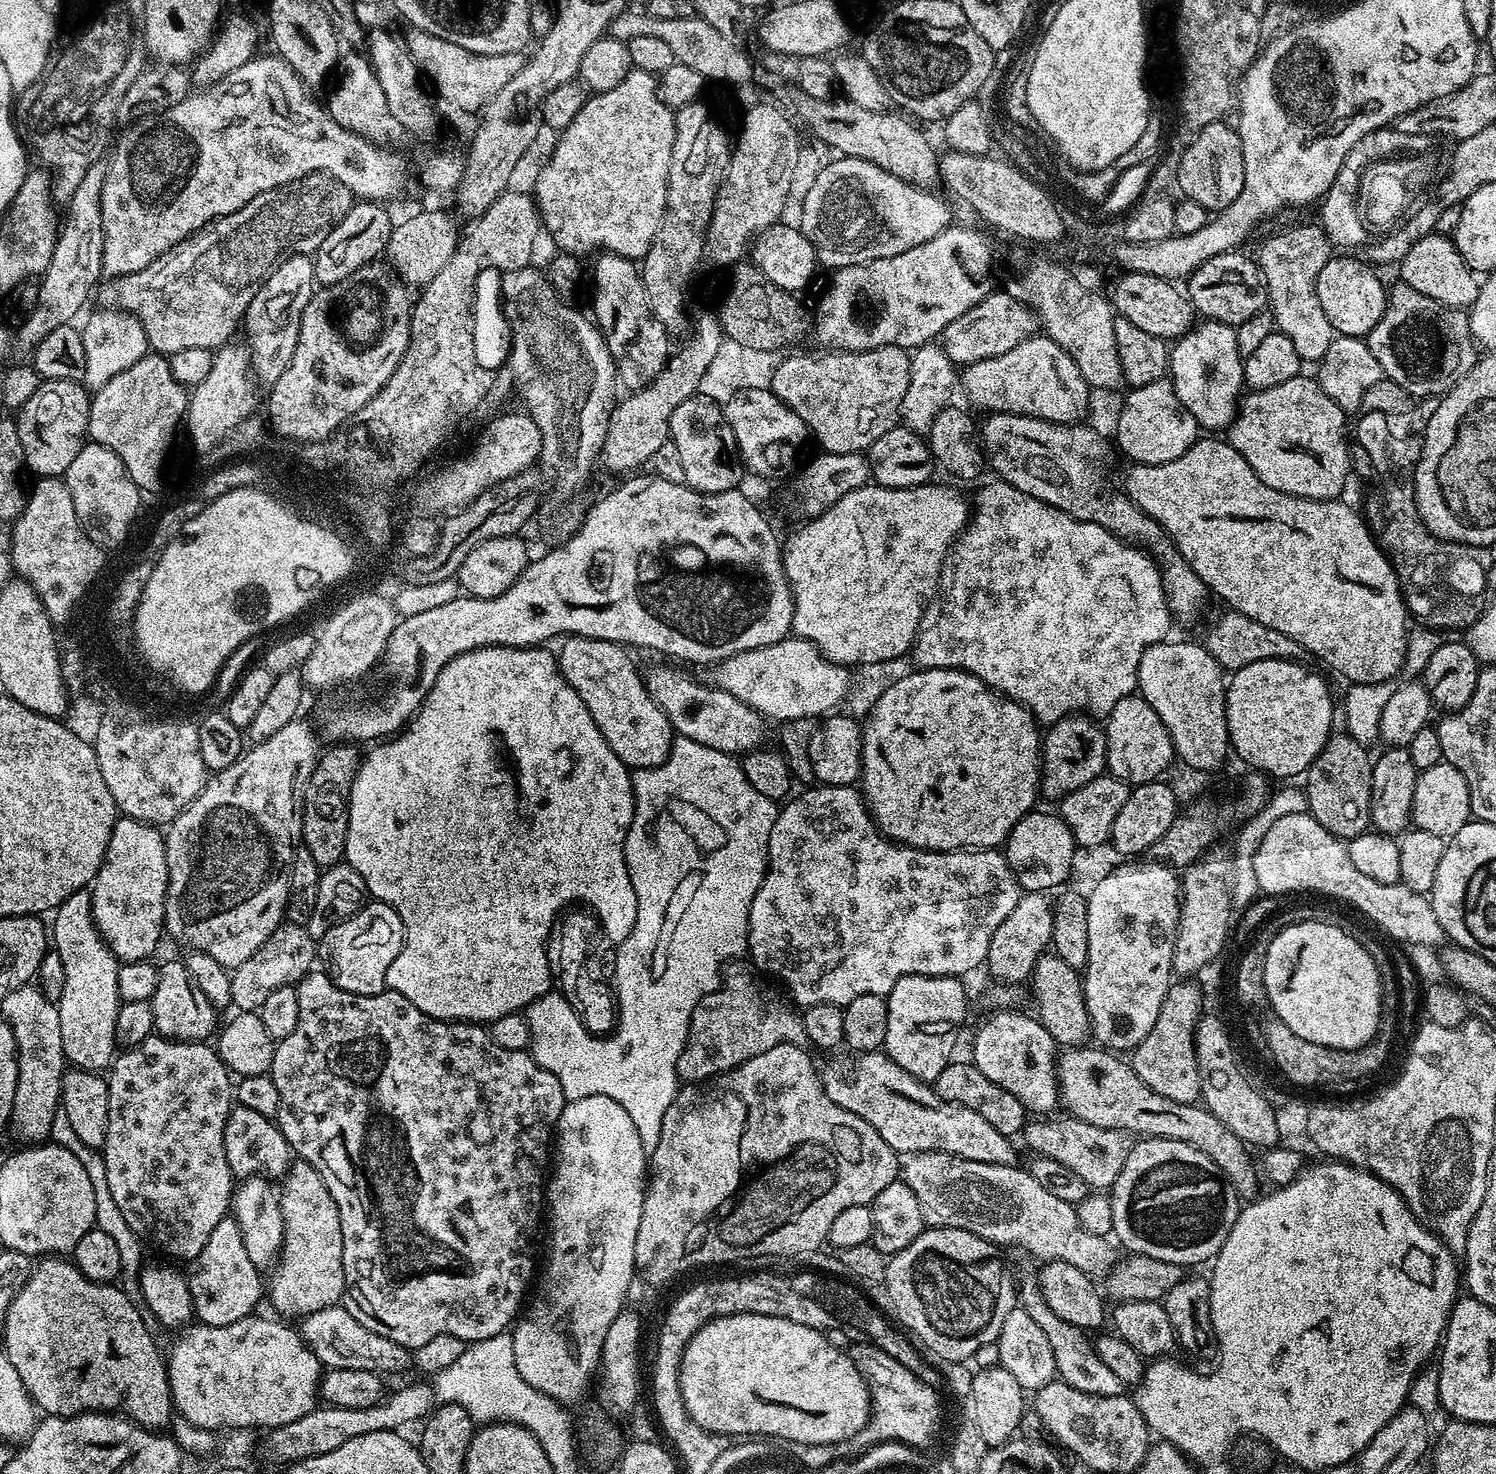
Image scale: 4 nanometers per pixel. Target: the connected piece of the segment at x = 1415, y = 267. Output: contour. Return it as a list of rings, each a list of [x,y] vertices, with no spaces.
[[[1429,234],[1414,242],[1410,254],[1406,254],[1406,258],[1400,261],[1398,271],[1403,283],[1418,290],[1418,294],[1426,294],[1431,300],[1437,300],[1446,308],[1471,309],[1480,293],[1477,277],[1456,248],[1455,239],[1447,235]]]

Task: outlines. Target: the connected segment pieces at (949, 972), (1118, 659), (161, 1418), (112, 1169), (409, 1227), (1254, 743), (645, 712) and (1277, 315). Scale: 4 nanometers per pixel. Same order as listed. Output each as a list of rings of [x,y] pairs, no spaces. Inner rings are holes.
[[[830,784],[827,786],[808,786],[803,791],[804,793],[801,796],[793,795],[784,805],[789,804],[785,808],[783,805],[777,811],[776,821],[768,835],[768,870],[764,874],[764,880],[760,884],[759,890],[754,894],[752,905],[750,906],[750,914],[748,915],[748,952],[750,957],[752,956],[753,962],[758,967],[765,968],[768,972],[773,972],[788,987],[789,993],[787,992],[787,995],[790,997],[793,1005],[799,1006],[801,1009],[809,1008],[815,1004],[838,1004],[843,1006],[850,1003],[854,998],[858,998],[858,994],[878,994],[879,996],[887,997],[888,992],[894,990],[894,982],[898,982],[898,978],[903,976],[955,976],[957,978],[964,978],[967,977],[967,972],[974,971],[979,964],[981,967],[987,961],[988,951],[990,950],[990,938],[994,938],[994,930],[998,930],[998,926],[1002,926],[1002,922],[1006,922],[1010,910],[1014,910],[1014,906],[1018,906],[1022,895],[1020,883],[1017,882],[1015,874],[1010,870],[1008,860],[1005,858],[1003,851],[945,850],[943,852],[926,852],[923,848],[909,848],[889,840],[883,832],[877,829],[876,821],[873,820],[872,813],[868,811],[863,795],[855,787]]]
[[[996,478],[993,481],[993,484],[982,485],[976,492],[974,511],[968,523],[964,525],[964,531],[956,537],[956,543],[950,549],[950,560],[956,565],[952,568],[952,581],[948,584],[948,601],[944,604],[944,613],[929,628],[927,625],[917,635],[916,642],[910,649],[911,659],[920,668],[960,668],[964,672],[974,674],[995,692],[1023,704],[1044,726],[1056,724],[1063,716],[1071,716],[1077,710],[1084,709],[1087,715],[1093,718],[1107,718],[1123,696],[1131,696],[1137,691],[1136,679],[1142,654],[1150,646],[1167,641],[1168,631],[1171,630],[1172,624],[1174,625],[1174,617],[1168,608],[1160,569],[1143,548],[1129,546],[1110,530],[1094,522],[1075,520],[1070,514],[1030,494],[1022,494],[1022,490],[1010,486],[1004,480]]]
[[[44,1258],[33,1267],[28,1276],[27,1282],[18,1290],[18,1294],[10,1302],[8,1311],[3,1313],[4,1320],[4,1345],[2,1351],[14,1362],[14,1370],[18,1370],[18,1378],[22,1378],[22,1386],[32,1395],[32,1401],[36,1403],[37,1409],[41,1413],[50,1416],[70,1416],[83,1413],[85,1410],[95,1410],[105,1414],[112,1414],[119,1410],[127,1419],[133,1420],[136,1424],[141,1424],[143,1428],[153,1430],[164,1430],[174,1417],[174,1405],[172,1402],[172,1387],[168,1381],[168,1366],[165,1357],[160,1356],[160,1348],[156,1345],[156,1340],[152,1337],[150,1329],[144,1325],[144,1320],[140,1317],[138,1309],[132,1305],[132,1300],[120,1288],[115,1288],[115,1283],[96,1284],[93,1280],[88,1280],[76,1269],[75,1263],[68,1258]]]
[[[160,1042],[157,1048],[145,1047],[143,1050],[121,1051],[110,1065],[112,1076],[110,1075],[108,1080],[110,1122],[108,1123],[108,1138],[104,1143],[102,1155],[106,1166],[106,1182],[110,1186],[110,1195],[113,1196],[114,1202],[118,1202],[118,1210],[122,1210],[122,1218],[126,1218],[126,1222],[130,1222],[130,1230],[134,1230],[137,1236],[145,1241],[153,1240],[158,1247],[165,1248],[170,1255],[181,1256],[185,1262],[196,1259],[196,1255],[200,1253],[202,1246],[208,1241],[208,1235],[214,1230],[214,1226],[229,1215],[230,1204],[225,1199],[224,1188],[231,1189],[234,1184],[234,1179],[232,1180],[234,1169],[228,1163],[226,1146],[224,1145],[226,1118],[234,1107],[234,1080],[228,1067],[221,1062],[219,1051],[215,1047],[207,1048],[208,1046],[204,1042]]]
[[[385,990],[373,996],[360,996],[356,1016],[354,1018],[350,1016],[348,1026],[350,1026],[350,1030],[346,1034],[348,1038],[344,1040],[344,1044],[338,1044],[338,1048],[334,1048],[334,1050],[338,1050],[338,1052],[334,1052],[336,1058],[326,1062],[326,1064],[330,1064],[328,1066],[328,1082],[290,1082],[290,1086],[280,1096],[282,1111],[279,1113],[278,1123],[280,1131],[288,1139],[289,1145],[296,1147],[297,1144],[300,1148],[317,1148],[324,1156],[330,1154],[343,1156],[344,1164],[348,1167],[348,1184],[352,1187],[352,1192],[356,1195],[361,1210],[364,1211],[364,1217],[361,1220],[354,1221],[352,1228],[350,1224],[350,1235],[344,1242],[344,1274],[350,1285],[350,1300],[352,1296],[353,1302],[356,1303],[357,1309],[355,1308],[355,1311],[363,1317],[366,1330],[374,1330],[374,1334],[382,1334],[382,1338],[390,1338],[390,1342],[398,1342],[403,1348],[409,1350],[421,1348],[426,1342],[430,1342],[430,1338],[438,1338],[439,1336],[453,1336],[459,1340],[471,1342],[494,1338],[500,1332],[508,1332],[510,1325],[517,1319],[518,1313],[525,1303],[524,1291],[527,1290],[528,1283],[532,1280],[532,1271],[535,1268],[537,1271],[538,1268],[538,1260],[536,1264],[536,1231],[540,1228],[540,1211],[545,1211],[546,1208],[546,1173],[550,1168],[550,1145],[554,1140],[556,1123],[566,1103],[563,1086],[558,1082],[558,1078],[554,1078],[554,1074],[550,1074],[550,1070],[543,1068],[527,1051],[515,1052],[509,1048],[498,1046],[498,1042],[494,1042],[491,1035],[485,1029],[483,1032],[480,1029],[483,1027],[477,1026],[475,1023],[436,1020],[433,1016],[422,1014],[422,1010],[418,1010],[418,1006],[411,1004],[402,994],[391,990]]]
[[[1259,660],[1250,666],[1242,666],[1237,672],[1231,673],[1230,679],[1226,684],[1226,718],[1228,719],[1228,739],[1233,753],[1236,752],[1249,764],[1249,769],[1257,773],[1273,776],[1296,776],[1307,773],[1308,767],[1318,758],[1320,751],[1326,746],[1328,737],[1333,735],[1332,728],[1332,692],[1328,689],[1328,684],[1316,672],[1311,672],[1308,668],[1303,668],[1303,663],[1294,660]]]
[[[568,636],[563,641],[558,660],[562,665],[563,675],[577,694],[582,698],[586,710],[594,718],[598,730],[606,738],[610,750],[618,754],[618,758],[630,770],[656,768],[668,759],[674,743],[674,729],[666,714],[650,698],[648,686],[643,675],[636,673],[636,664],[628,657],[629,649],[623,644],[615,644],[609,640],[591,640],[585,636]]]
[[[1319,223],[1300,224],[1272,236],[1260,248],[1258,263],[1264,273],[1264,287],[1268,290],[1267,307],[1270,309],[1275,327],[1294,342],[1301,361],[1319,362],[1330,350],[1334,329],[1326,310],[1318,302],[1316,283],[1322,266],[1331,260],[1334,246]]]

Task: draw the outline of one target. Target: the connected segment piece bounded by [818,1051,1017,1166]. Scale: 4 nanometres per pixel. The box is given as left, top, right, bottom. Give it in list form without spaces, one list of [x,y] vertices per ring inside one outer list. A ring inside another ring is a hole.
[[[883,1051],[861,1052],[851,1058],[853,1060],[832,1060],[829,1064],[819,1065],[818,1071],[824,1092],[830,1098],[830,1102],[870,1122],[870,1126],[874,1126],[874,1130],[882,1134],[884,1141],[897,1154],[945,1152],[954,1154],[958,1158],[998,1166],[1013,1166],[1017,1163],[1016,1148],[1012,1145],[1015,1143],[1009,1137],[998,1134],[998,1130],[994,1130],[994,1126],[990,1126],[990,1122],[986,1122],[982,1114],[974,1114],[974,1110],[966,1110],[966,1106],[958,1106],[954,1102],[946,1102],[938,1098],[935,1087],[931,1083],[906,1074],[906,1070],[902,1070],[902,1066],[898,1066],[898,1062],[894,1062]]]

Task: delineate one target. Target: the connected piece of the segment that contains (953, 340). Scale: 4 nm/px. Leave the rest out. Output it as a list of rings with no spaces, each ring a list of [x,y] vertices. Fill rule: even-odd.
[[[993,290],[978,306],[970,306],[966,314],[954,318],[945,326],[942,333],[942,347],[946,355],[957,366],[967,366],[982,362],[986,358],[998,358],[1018,346],[1018,342],[1030,339],[1037,331],[1038,321],[1031,308],[1023,299],[1011,296],[1008,292]]]

